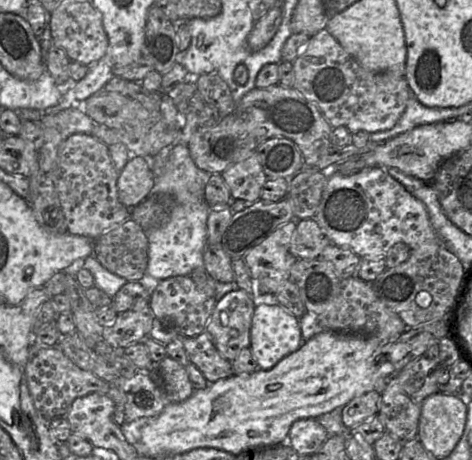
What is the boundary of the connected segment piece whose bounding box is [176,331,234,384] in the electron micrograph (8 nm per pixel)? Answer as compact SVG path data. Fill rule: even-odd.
M206 331L193 337L178 335L176 340L182 344L190 363L201 371L209 384L234 374L231 362L220 355Z

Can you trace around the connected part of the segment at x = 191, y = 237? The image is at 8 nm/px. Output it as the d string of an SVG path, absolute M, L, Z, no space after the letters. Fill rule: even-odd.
M176 144L168 149L163 173L154 177L150 195L168 194L176 204L165 224L145 232L148 239L146 277L149 282L189 276L194 269L204 266L203 253L207 244L207 219L210 211L204 200L204 190L209 176L209 173L195 165L187 145Z

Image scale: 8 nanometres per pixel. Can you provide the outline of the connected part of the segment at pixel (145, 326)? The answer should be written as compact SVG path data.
M149 306L125 311L117 314L111 325L101 328L100 338L113 348L125 348L148 337L154 323L155 318Z

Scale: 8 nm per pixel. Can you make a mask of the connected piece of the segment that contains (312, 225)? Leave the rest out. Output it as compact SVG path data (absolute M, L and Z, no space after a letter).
M314 218L296 220L296 229L291 242L291 253L296 259L316 259L330 243Z

